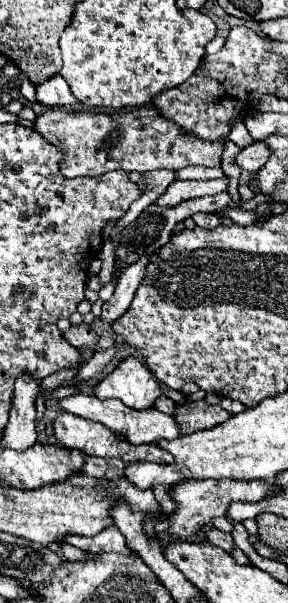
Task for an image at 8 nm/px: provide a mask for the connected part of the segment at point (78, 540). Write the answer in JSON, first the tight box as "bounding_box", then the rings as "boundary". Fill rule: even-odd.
{"bounding_box":[66,527,134,557],"boundary":[[[106,527],[106,529],[102,529],[98,535],[94,535],[94,537],[84,537],[84,535],[72,535],[72,537],[66,537],[66,543],[72,543],[74,547],[78,547],[78,549],[82,549],[82,551],[92,551],[92,553],[100,553],[100,551],[114,551],[114,553],[122,553],[122,555],[130,555],[130,557],[134,557],[132,553],[130,553],[130,549],[128,549],[128,545],[126,545],[126,539],[122,537],[122,533],[118,533],[118,529],[114,529],[114,527]]]}

